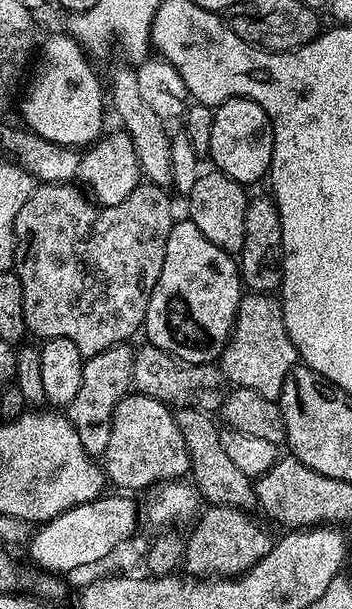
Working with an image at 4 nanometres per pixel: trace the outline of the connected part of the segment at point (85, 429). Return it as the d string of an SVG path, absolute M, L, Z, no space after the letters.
M127 344L111 346L105 352L97 352L92 358L86 359L81 372L81 388L65 408L65 416L73 424L77 436L81 436L81 444L93 460L102 459L106 455L113 412L119 401L133 390L131 377L135 350L129 347Z

